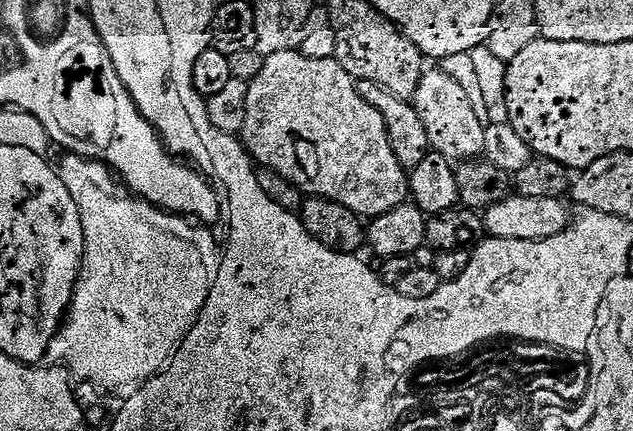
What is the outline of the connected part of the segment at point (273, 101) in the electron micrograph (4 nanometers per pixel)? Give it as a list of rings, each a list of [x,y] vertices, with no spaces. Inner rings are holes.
[[[298,49],[270,52],[261,73],[247,84],[241,142],[260,168],[276,170],[308,196],[332,199],[361,217],[389,213],[389,209],[408,202],[409,175],[391,148],[381,113],[361,97],[356,79],[334,57],[309,57]]]

